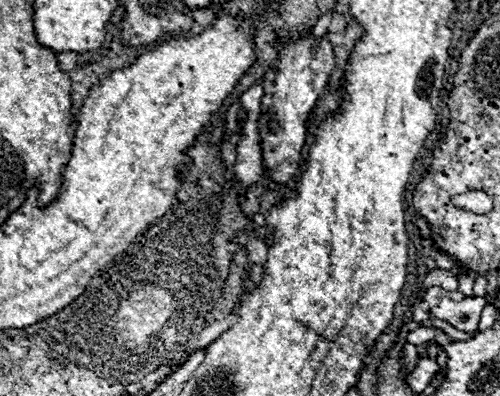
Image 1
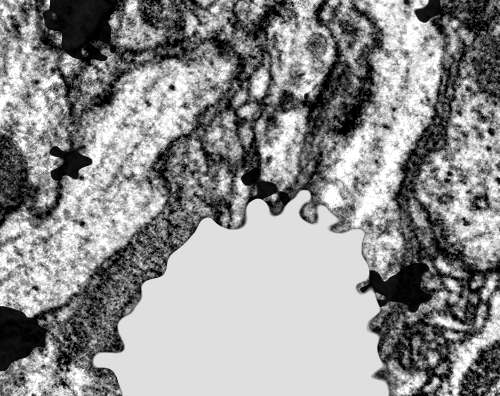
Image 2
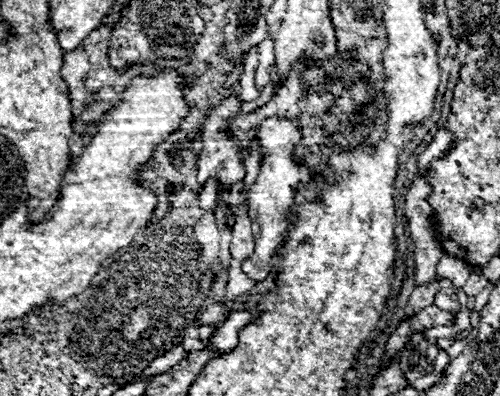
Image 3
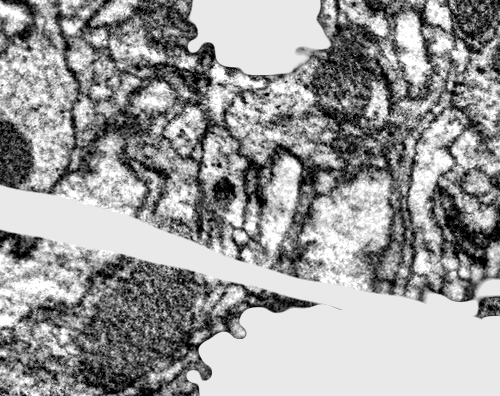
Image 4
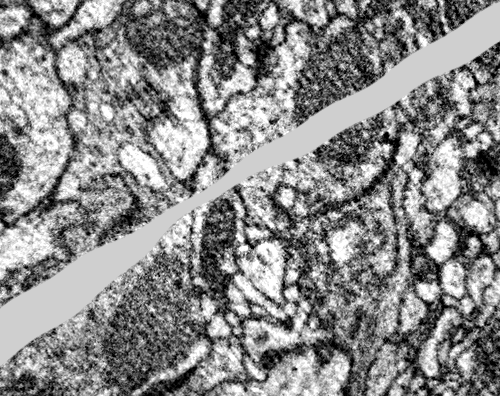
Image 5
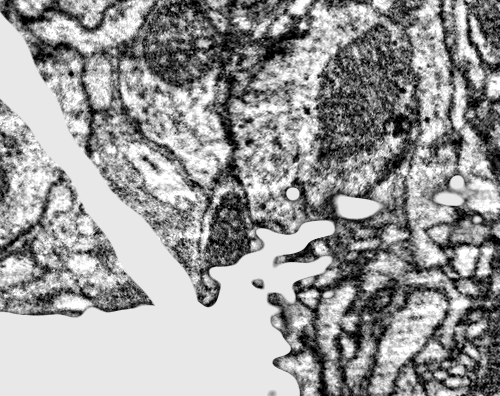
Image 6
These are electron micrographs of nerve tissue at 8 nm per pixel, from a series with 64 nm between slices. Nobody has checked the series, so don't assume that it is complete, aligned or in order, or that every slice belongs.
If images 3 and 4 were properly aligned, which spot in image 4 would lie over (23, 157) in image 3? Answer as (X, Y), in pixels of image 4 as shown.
(27, 142)

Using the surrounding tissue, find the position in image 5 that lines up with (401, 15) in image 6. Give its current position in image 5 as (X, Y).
(374, 17)

